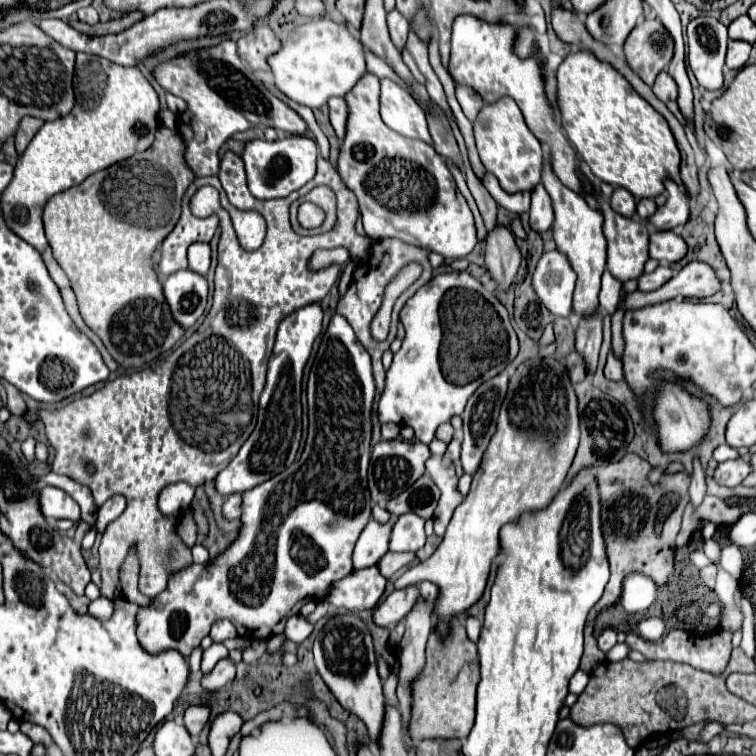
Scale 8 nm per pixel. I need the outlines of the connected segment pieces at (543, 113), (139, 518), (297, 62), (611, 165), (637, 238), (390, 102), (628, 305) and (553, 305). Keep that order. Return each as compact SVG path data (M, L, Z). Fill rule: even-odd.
M461 15L453 23L453 37L451 37L451 61L449 71L453 79L461 85L471 85L487 103L493 103L505 95L509 95L521 109L527 127L531 133L549 147L549 157L555 175L561 179L563 185L569 189L581 189L581 181L577 177L579 159L575 151L569 147L567 139L559 131L555 121L553 107L549 105L545 91L543 91L543 77L539 71L539 63L531 59L519 59L511 49L515 41L517 29L511 25L491 25L473 15Z
M225 153L221 161L221 171L219 171L221 185L229 197L231 205L237 205L241 209L257 209L261 215L267 217L267 239L265 245L261 245L257 251L247 253L233 231L233 225L229 223L229 213L221 209L219 205L219 193L215 187L201 187L193 199L191 199L191 211L197 217L209 217L217 215L219 217L219 227L221 227L221 237L219 237L219 263L217 263L217 273L215 273L215 293L213 293L213 305L211 311L207 313L205 321L201 327L185 339L169 357L158 360L150 366L131 373L131 375L121 375L115 381L107 381L101 389L91 393L89 397L81 397L71 401L69 405L61 409L39 409L37 415L45 423L45 435L49 445L55 449L51 471L59 475L67 475L69 479L87 485L93 493L93 501L97 507L101 507L107 497L113 495L123 495L127 499L125 511L109 523L101 545L99 545L99 569L101 569L101 591L109 599L117 599L119 595L119 567L129 551L131 545L137 545L137 555L141 561L141 577L139 577L139 591L147 597L157 597L167 585L167 570L173 574L193 563L191 549L189 549L177 535L175 529L179 518L165 517L159 507L157 507L157 495L159 491L175 481L185 481L193 487L203 485L205 481L211 481L223 467L229 465L231 457L239 451L243 441L251 435L253 431L253 421L257 415L257 403L259 395L265 387L265 371L267 371L267 345L271 351L271 345L275 341L277 327L281 319L289 317L297 309L311 305L311 303L321 303L323 297L329 293L329 289L338 281L339 267L329 267L323 269L321 273L311 273L307 269L307 261L313 251L317 249L333 249L333 247L345 247L349 253L359 253L361 249L371 243L365 235L359 235L355 231L355 221L357 221L357 199L355 195L345 189L339 173L335 167L319 155L319 173L303 185L303 189L297 189L285 199L271 199L271 201L259 201L255 199L245 181L245 171L243 171L243 161L235 153ZM313 185L329 185L335 195L337 195L337 225L333 231L325 235L313 235L313 237L299 237L293 233L289 225L289 205L309 193ZM85 461L91 461L97 471L93 475L87 473Z
M317 19L297 27L283 47L269 57L275 85L293 101L311 109L323 107L331 97L343 97L365 75L365 47L345 21Z
M573 51L571 55L567 55L557 69L557 103L559 113L563 109L561 125L569 141L575 145L581 159L589 165L591 173L601 181L613 187L623 187L631 191L635 197L649 199L655 199L657 195L665 193L663 185L665 179L681 183L679 181L681 155L665 117L659 115L645 99L641 99L633 91L633 87L625 81L625 77L619 75L609 63L595 59L595 55L589 51Z
M599 195L591 199L587 199L591 207L597 207L603 211L605 215L605 225L603 225L603 231L605 231L605 239L609 243L607 247L607 269L613 273L613 277L617 277L619 281L629 281L629 279L637 279L639 275L643 275L643 267L645 267L645 261L649 259L649 231L643 223L635 223L619 213L613 213L609 203L603 201Z
M381 79L381 119L387 127L393 131L411 137L421 139L425 143L431 143L431 135L427 129L427 117L423 109L411 99L411 95L397 85L395 81Z
M693 261L689 265L685 265L675 277L671 277L663 287L643 293L643 291L633 291L625 297L625 301L621 303L623 311L631 311L631 309L641 309L647 305L655 305L655 303L663 303L663 301L671 301L671 299L689 299L689 297L709 297L713 293L717 293L721 289L721 283L713 271L713 267L709 267L707 263L699 263Z
M557 249L543 253L533 273L533 289L553 315L573 315L573 287L575 271L571 269L569 259Z

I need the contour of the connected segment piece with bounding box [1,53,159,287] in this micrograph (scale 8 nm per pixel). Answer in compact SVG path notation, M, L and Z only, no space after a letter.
M77 53L73 89L75 89L75 105L73 105L71 113L67 113L67 117L59 117L55 121L43 123L39 133L35 133L35 137L27 145L25 153L19 155L11 185L1 193L1 209L3 209L3 219L7 221L7 227L41 253L45 267L47 267L51 279L57 283L57 287L71 287L71 283L69 283L67 275L63 273L63 269L59 267L59 263L53 259L51 247L49 247L45 231L43 231L41 213L43 213L47 199L53 197L55 193L61 193L61 191L73 187L73 185L79 185L95 171L107 169L109 165L123 161L137 151L145 151L153 143L155 131L159 127L157 93L149 85L149 81L141 75L141 71L135 67L121 67L121 65L115 65L115 63L111 63L103 57L97 57L97 55Z

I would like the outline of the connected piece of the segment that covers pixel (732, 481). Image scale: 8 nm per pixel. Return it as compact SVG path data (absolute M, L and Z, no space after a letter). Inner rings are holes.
M745 459L735 461L723 461L719 463L715 471L715 481L725 487L737 487L743 483L743 479L751 473L751 463Z

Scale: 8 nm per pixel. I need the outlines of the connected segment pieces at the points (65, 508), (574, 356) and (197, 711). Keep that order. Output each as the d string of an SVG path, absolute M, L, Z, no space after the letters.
M43 487L39 491L39 507L47 519L71 519L75 523L81 519L79 505L57 487Z
M573 351L569 357L567 357L567 371L569 371L569 377L573 383L577 381L583 381L587 377L587 365L583 361L583 357L579 357L577 351Z
M193 705L193 707L187 707L185 715L183 715L183 725L187 725L187 731L191 733L191 737L195 739L201 729L205 727L207 723L207 717L209 717L209 709L203 707L203 705Z

